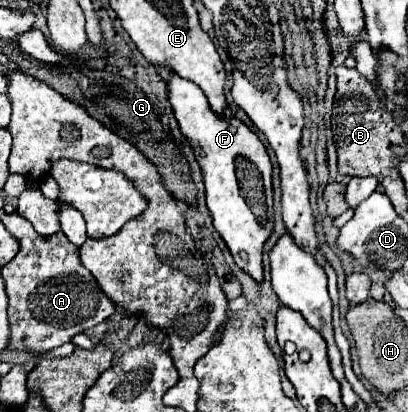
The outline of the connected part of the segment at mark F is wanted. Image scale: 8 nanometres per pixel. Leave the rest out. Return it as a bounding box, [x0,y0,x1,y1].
[169,74,273,282]

